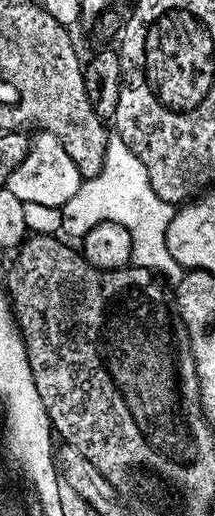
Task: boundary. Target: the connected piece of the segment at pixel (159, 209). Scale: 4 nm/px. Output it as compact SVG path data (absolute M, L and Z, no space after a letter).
M116 135L111 136L107 143L102 172L94 178L83 180L80 189L76 189L76 197L72 197L72 201L68 201L60 208L62 227L67 231L67 233L65 232L67 236L81 236L88 229L92 229L92 225L96 225L100 221L116 221L116 225L124 225L124 229L128 229L128 233L132 233L133 266L147 267L149 271L157 273L170 285L180 282L184 274L184 268L178 264L176 257L172 257L172 253L168 253L166 234L174 213L175 208L171 204L156 197L144 163Z

